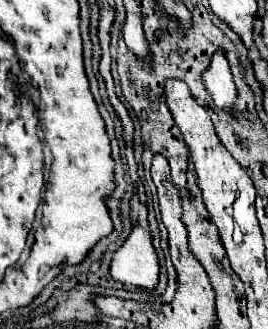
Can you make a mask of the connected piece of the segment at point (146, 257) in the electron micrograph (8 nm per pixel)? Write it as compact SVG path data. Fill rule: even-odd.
M133 201L131 221L133 229L125 243L113 253L109 271L115 281L143 289L153 289L157 285L159 263L151 245L145 201Z

